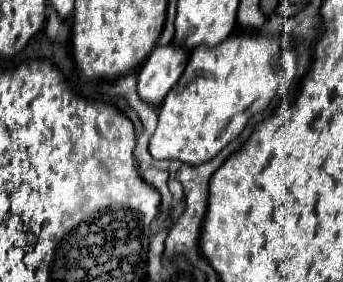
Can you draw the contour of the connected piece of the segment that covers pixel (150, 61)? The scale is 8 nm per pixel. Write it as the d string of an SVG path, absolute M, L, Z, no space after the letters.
M156 45L138 75L138 95L148 105L162 105L162 99L178 83L186 67L188 53L176 45Z

